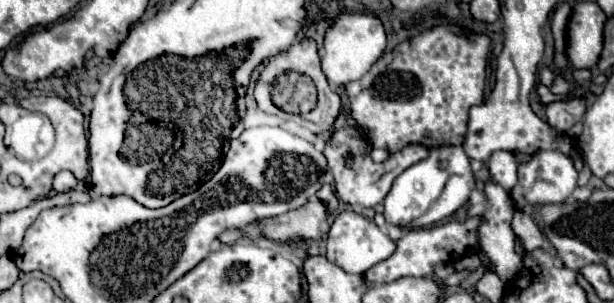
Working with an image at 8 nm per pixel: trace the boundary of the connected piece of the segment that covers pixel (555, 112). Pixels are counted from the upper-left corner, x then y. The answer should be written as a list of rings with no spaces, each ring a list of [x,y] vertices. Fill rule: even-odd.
[[[584,97],[568,101],[552,101],[546,105],[546,119],[560,133],[566,133],[574,123],[578,123],[584,117],[584,111],[586,111]]]

